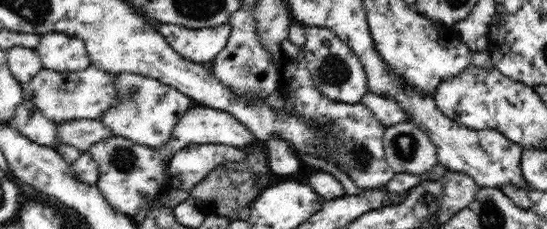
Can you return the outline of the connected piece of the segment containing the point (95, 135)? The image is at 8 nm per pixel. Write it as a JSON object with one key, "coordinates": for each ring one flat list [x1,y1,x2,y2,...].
{"coordinates":[[82,119,58,124,58,141,75,146,82,153,88,151,93,144,113,135,100,119]]}

